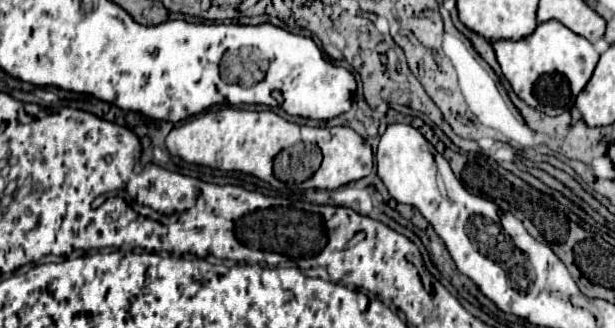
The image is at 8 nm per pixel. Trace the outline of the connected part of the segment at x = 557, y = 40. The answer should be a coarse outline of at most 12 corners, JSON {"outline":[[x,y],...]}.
{"outline":[[555,19],[495,41],[517,97],[569,111],[599,61]]}

